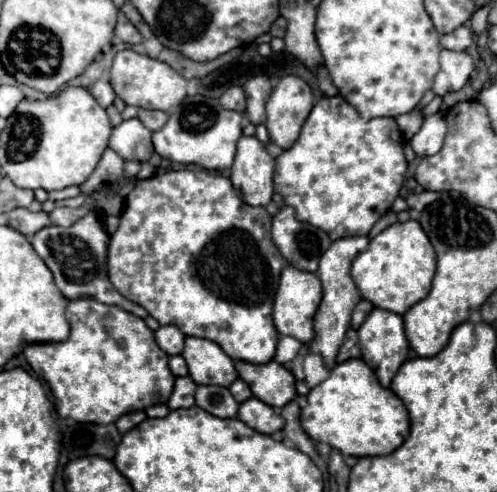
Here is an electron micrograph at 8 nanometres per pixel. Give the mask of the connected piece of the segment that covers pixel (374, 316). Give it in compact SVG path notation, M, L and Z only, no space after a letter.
M372 309L372 313L366 317L366 321L358 329L358 341L362 349L362 359L374 369L378 381L384 387L390 387L392 377L400 369L400 365L406 361L408 355L408 341L404 337L404 325L402 325L402 315L384 311L384 309Z

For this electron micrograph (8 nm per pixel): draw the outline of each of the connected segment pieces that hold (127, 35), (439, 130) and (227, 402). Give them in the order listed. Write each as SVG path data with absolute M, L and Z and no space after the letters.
M124 13L118 15L118 23L116 23L116 29L114 33L124 41L124 43L130 43L130 45L136 45L136 43L142 43L142 35L138 33L138 29L126 19Z
M436 113L436 115L430 115L424 119L420 131L414 133L408 143L416 155L426 157L426 155L434 155L436 151L440 151L440 147L444 143L444 135L446 135L444 117L440 113Z
M200 385L196 391L196 405L216 417L236 417L238 403L232 393L220 385Z

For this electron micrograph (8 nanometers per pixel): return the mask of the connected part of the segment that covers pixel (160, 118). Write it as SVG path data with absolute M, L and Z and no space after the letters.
M138 109L138 119L140 119L150 131L158 131L158 129L164 127L164 123L168 121L168 113L164 113L164 111Z

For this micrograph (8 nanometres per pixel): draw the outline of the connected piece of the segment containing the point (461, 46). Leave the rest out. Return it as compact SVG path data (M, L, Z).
M460 25L456 31L440 35L440 45L452 51L466 51L474 43L474 33L468 25Z

